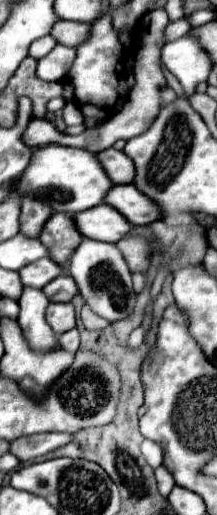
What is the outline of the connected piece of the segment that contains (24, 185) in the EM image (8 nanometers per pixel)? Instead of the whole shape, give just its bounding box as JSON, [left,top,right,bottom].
[16,143,114,215]

